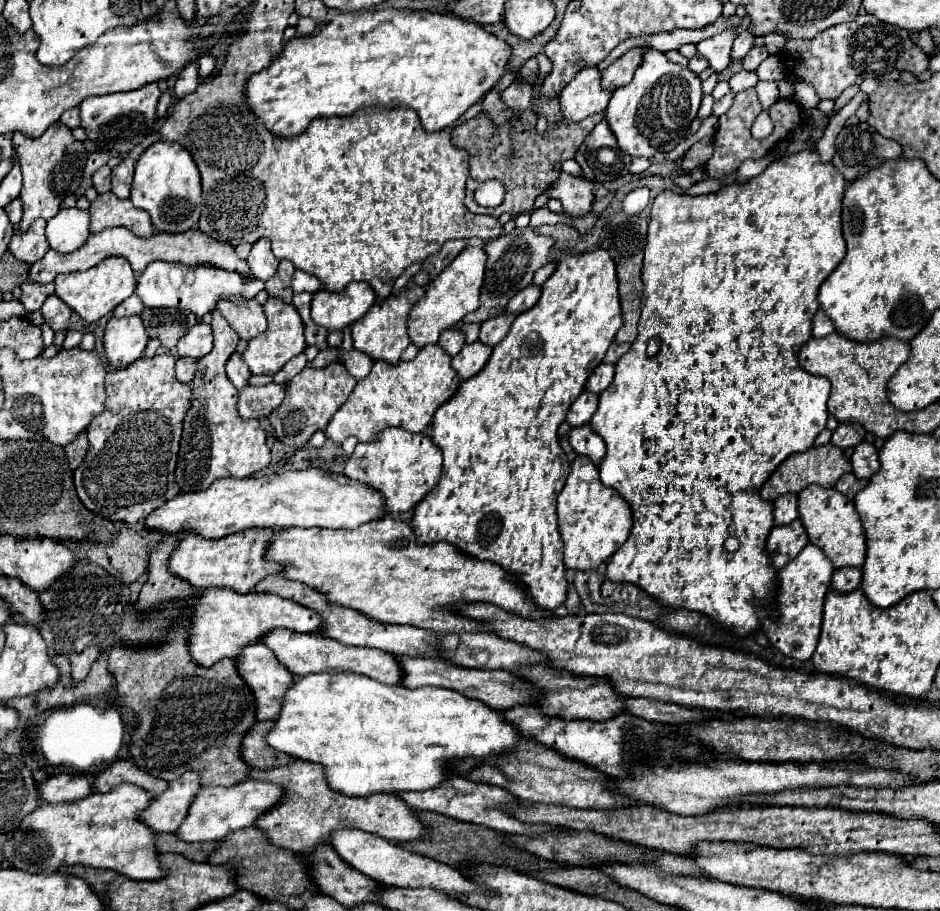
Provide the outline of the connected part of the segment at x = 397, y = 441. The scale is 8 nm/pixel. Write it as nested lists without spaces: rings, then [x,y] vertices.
[[[390,427],[368,443],[358,443],[344,465],[344,475],[356,479],[384,497],[388,513],[414,509],[426,493],[438,483],[442,471],[442,453],[426,435],[410,433],[402,427]]]

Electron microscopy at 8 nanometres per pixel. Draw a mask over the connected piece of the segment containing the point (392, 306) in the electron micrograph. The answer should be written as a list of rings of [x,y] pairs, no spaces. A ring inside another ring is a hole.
[[[410,279],[408,285],[400,291],[390,295],[388,299],[374,303],[364,315],[362,319],[358,319],[356,323],[350,325],[350,333],[354,339],[354,349],[370,355],[372,359],[384,359],[388,363],[398,363],[402,351],[410,345],[410,337],[406,333],[406,321],[408,321],[408,313],[412,309],[412,305],[424,295],[424,287],[420,285],[412,285],[414,281]]]

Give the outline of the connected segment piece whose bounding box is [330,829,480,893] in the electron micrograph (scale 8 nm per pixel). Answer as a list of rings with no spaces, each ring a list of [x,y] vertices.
[[[336,829],[336,833],[330,833],[330,845],[348,865],[352,865],[366,877],[386,887],[412,887],[412,889],[430,887],[436,891],[460,891],[460,893],[470,893],[480,889],[476,883],[466,879],[458,869],[438,863],[434,859],[422,857],[418,853],[410,853],[396,843],[390,843],[382,837],[376,837],[360,829]]]

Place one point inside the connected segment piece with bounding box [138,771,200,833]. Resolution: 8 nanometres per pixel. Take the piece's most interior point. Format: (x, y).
(165, 814)

